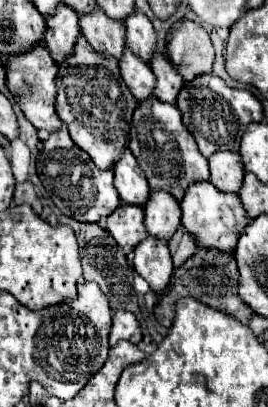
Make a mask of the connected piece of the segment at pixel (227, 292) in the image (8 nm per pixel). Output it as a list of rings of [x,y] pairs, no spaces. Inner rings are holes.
[[[198,246],[196,252],[180,268],[174,270],[168,288],[158,296],[158,302],[154,306],[154,316],[164,328],[172,326],[174,306],[184,296],[198,298],[200,302],[204,302],[204,304],[208,304],[212,308],[218,308],[224,314],[234,316],[242,324],[248,324],[248,320],[252,316],[252,308],[246,306],[246,302],[242,302],[242,298],[238,296],[238,268],[236,268],[234,256],[230,256],[228,252],[220,252],[220,250],[214,250],[214,248]]]

